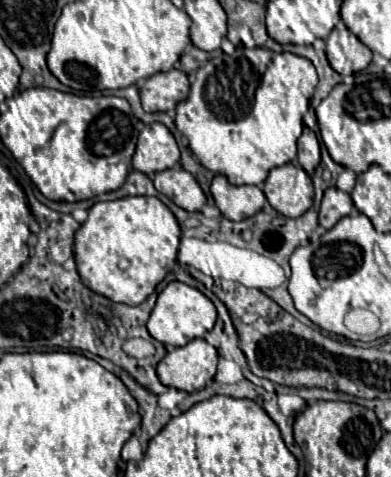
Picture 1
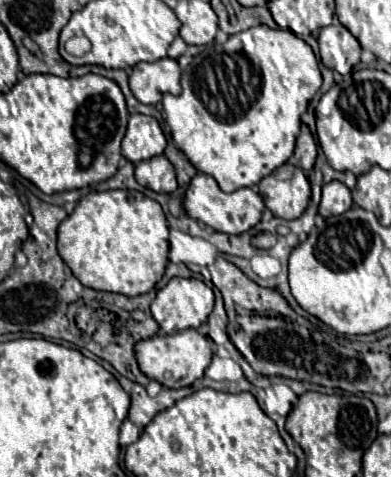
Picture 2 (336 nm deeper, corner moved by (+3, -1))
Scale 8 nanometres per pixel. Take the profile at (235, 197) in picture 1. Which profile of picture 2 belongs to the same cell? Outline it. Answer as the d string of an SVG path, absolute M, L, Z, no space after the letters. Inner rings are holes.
M197 173L191 179L189 189L185 191L185 211L187 211L187 215L197 219L197 221L203 221L205 225L209 225L209 227L213 227L215 231L221 231L221 233L239 235L243 231L249 231L253 225L259 223L263 209L265 209L263 199L253 189L243 187L243 189L237 189L233 193L223 193L219 189L217 181L211 175L205 175L205 173Z

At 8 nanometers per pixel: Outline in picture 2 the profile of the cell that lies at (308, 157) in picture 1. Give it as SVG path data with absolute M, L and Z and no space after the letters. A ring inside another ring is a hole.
M303 125L289 163L301 167L305 173L309 173L313 169L313 165L315 165L315 159L317 159L317 143L315 143L309 127Z

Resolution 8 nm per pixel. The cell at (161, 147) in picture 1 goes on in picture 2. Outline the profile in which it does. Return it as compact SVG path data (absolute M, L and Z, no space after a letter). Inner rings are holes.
M137 113L129 117L129 127L121 147L123 147L123 157L137 165L155 155L163 155L167 141L155 117Z

